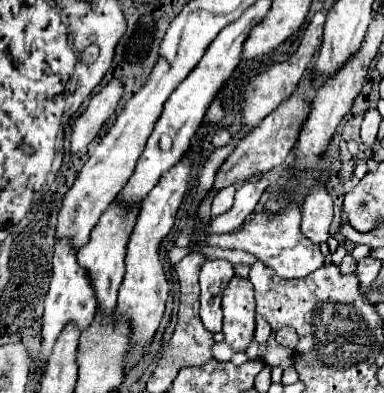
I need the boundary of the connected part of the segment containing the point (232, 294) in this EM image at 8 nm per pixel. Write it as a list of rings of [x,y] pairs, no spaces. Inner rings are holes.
[[[232,277],[222,295],[224,309],[224,327],[222,333],[226,343],[234,351],[246,351],[254,339],[256,329],[256,311],[254,311],[254,289],[250,279]]]

